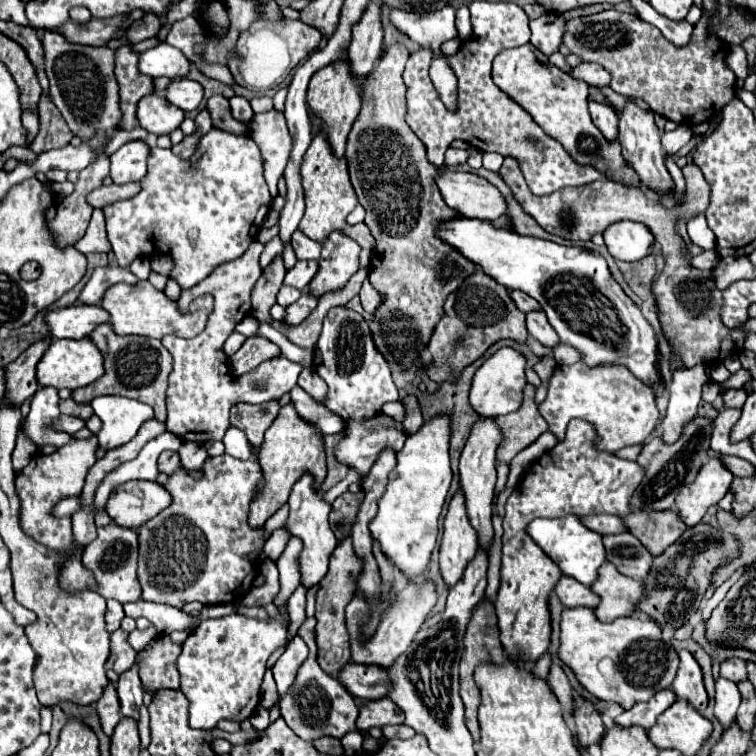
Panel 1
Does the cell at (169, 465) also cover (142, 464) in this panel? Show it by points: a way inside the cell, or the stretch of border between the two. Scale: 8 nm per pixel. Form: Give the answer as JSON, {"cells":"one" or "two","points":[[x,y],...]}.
{"cells":"two","points":[[161,473],[160,470],[158,470],[158,458],[160,457],[160,454],[164,450],[178,451]]}

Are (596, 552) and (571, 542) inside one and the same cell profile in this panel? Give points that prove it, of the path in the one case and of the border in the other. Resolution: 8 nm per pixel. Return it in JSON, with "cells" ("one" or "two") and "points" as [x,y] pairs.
{"cells":"one","points":[[583,548]]}

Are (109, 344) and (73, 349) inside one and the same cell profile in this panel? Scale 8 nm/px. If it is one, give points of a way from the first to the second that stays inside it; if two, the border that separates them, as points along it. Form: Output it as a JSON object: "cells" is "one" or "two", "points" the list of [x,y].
{"cells":"two","points":[[73,391],[90,385],[94,380],[101,378],[105,374],[105,362],[102,351],[96,346],[92,338],[89,337]]}

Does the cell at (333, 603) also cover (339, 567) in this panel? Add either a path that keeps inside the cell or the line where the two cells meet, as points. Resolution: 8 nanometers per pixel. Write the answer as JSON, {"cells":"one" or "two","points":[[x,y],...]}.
{"cells":"one","points":[[340,585]]}

